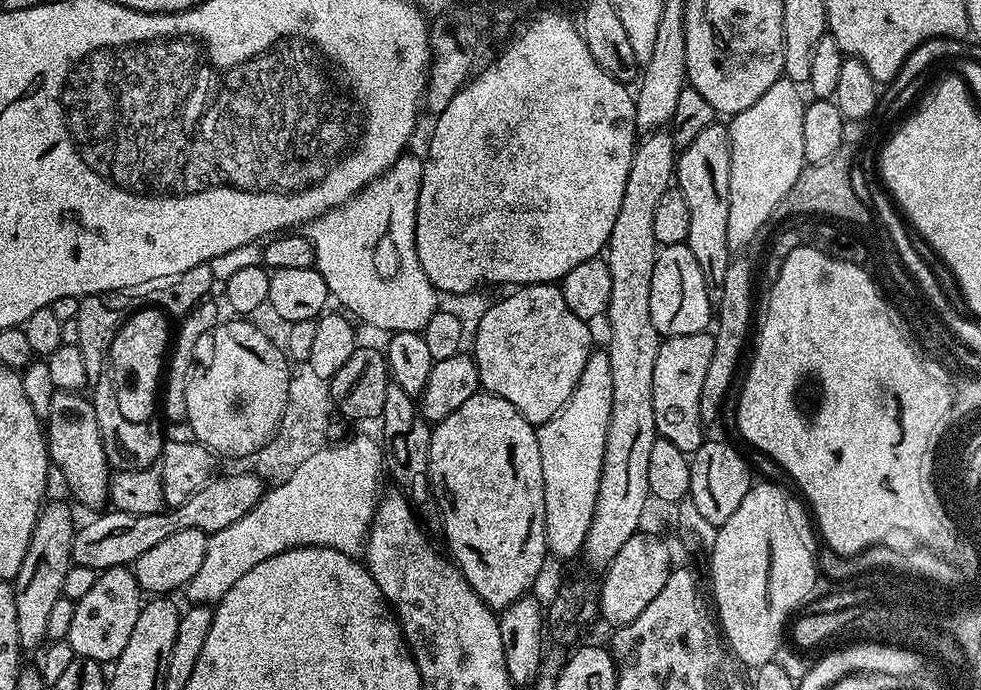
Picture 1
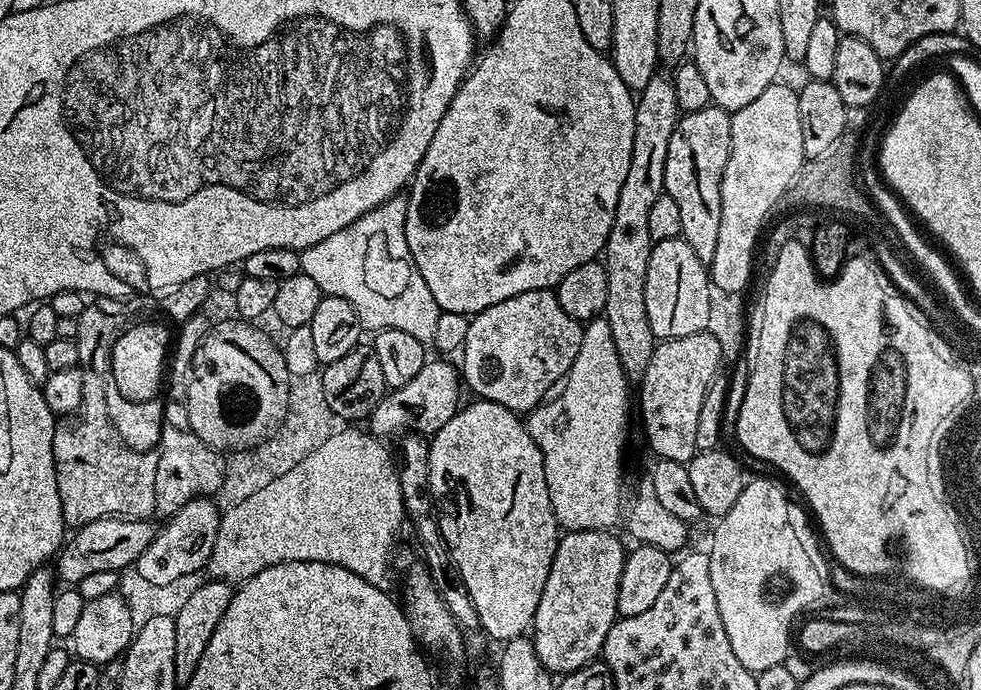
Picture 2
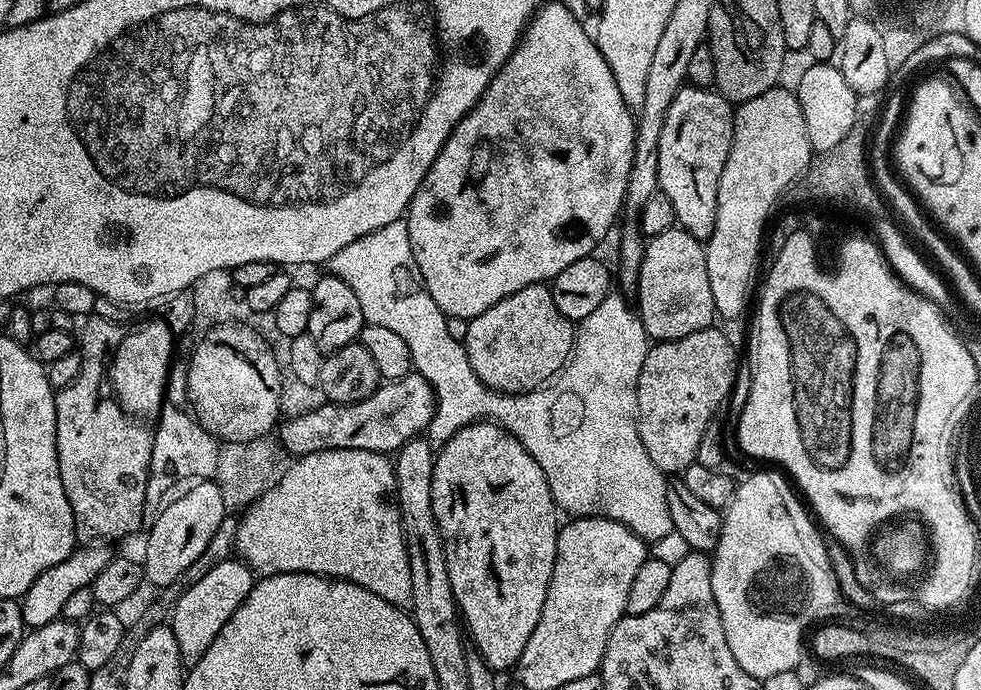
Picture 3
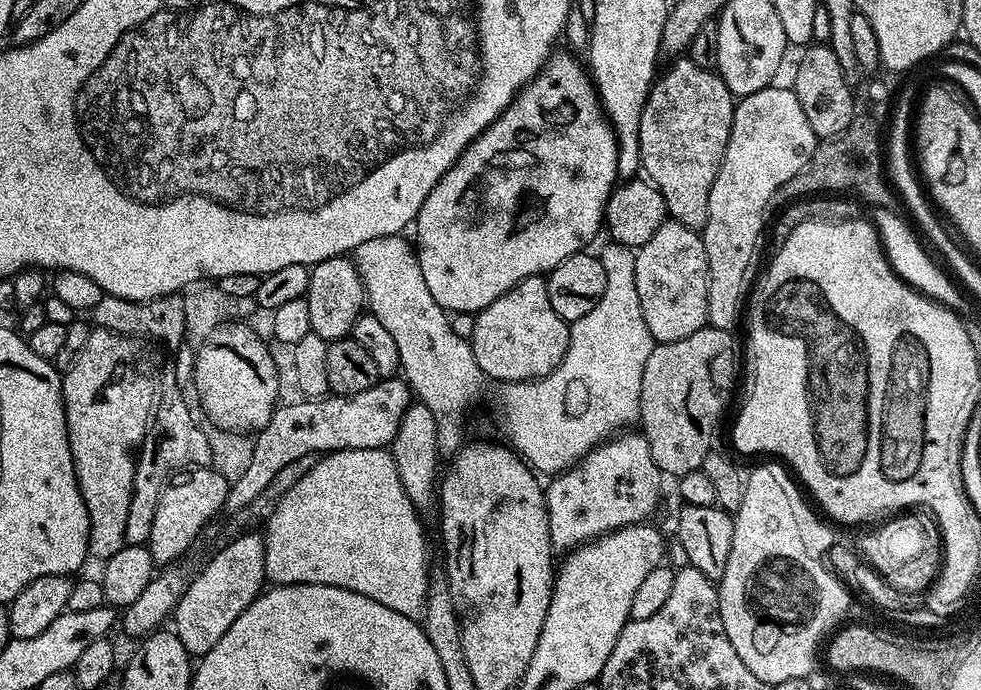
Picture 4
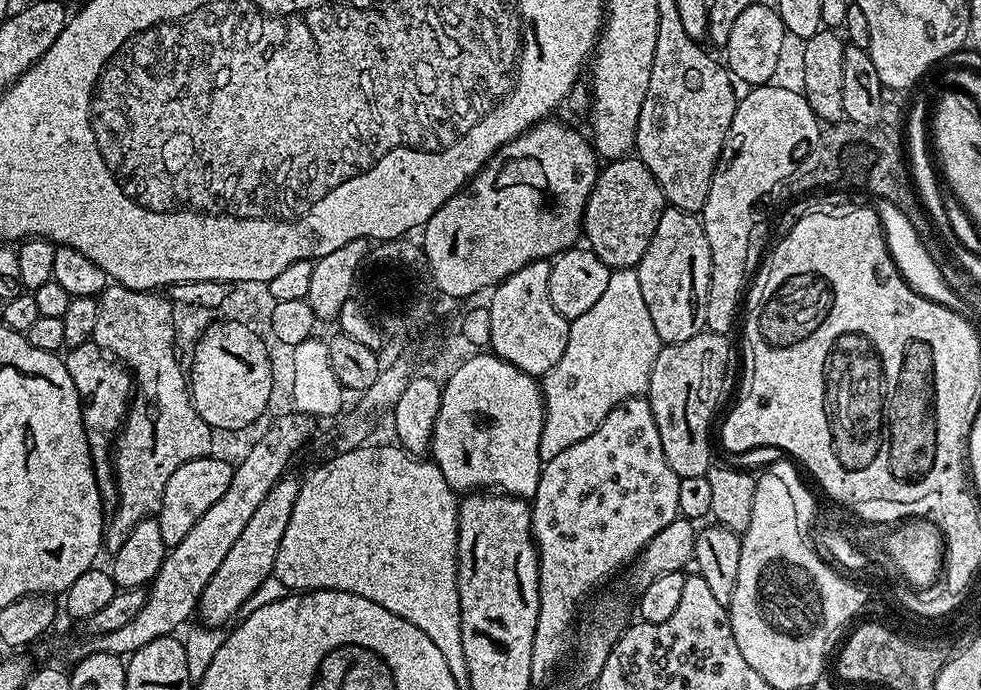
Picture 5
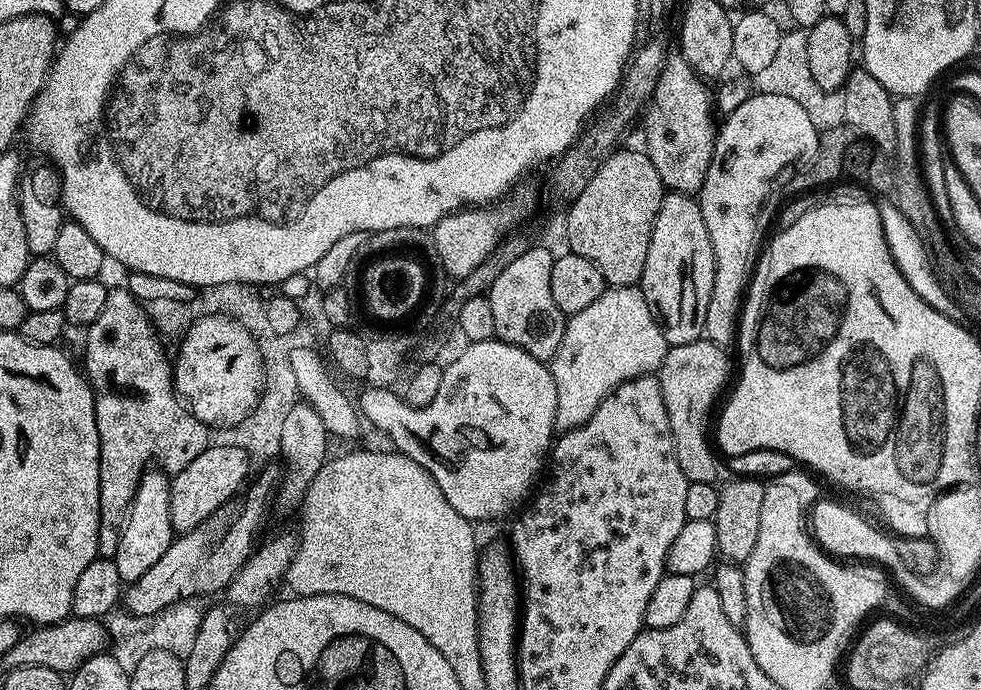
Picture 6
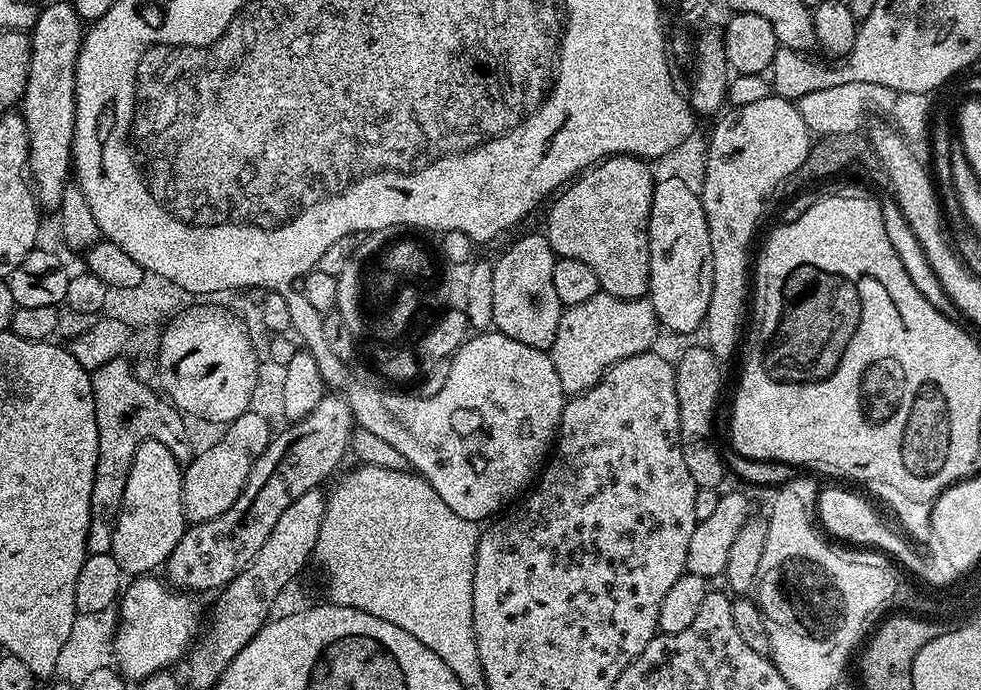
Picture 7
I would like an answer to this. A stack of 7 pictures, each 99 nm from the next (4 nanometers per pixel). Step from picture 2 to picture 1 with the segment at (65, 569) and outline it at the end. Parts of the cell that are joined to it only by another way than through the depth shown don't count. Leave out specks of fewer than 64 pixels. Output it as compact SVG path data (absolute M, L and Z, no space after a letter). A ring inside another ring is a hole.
M239 474L240 476L217 475L209 484L202 486L194 498L186 498L182 506L168 508L154 514L130 514L104 510L88 525L81 527L72 543L72 562L82 566L90 566L97 570L105 568L123 568L135 565L146 550L154 550L158 542L170 538L170 534L178 534L178 530L202 530L206 533L226 530L230 522L238 522L242 514L250 511L264 495L266 488L261 477L255 474Z

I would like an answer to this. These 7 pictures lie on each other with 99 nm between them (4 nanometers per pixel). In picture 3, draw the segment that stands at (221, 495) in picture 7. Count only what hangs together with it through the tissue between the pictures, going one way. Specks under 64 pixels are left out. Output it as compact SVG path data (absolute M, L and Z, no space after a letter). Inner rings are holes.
M215 479L202 482L194 486L194 490L182 494L174 502L170 502L158 514L152 528L147 529L148 541L144 544L144 556L142 555L142 567L144 580L149 584L170 585L183 577L187 568L202 554L203 550L214 537L219 523L226 515L226 509L222 502L222 490Z

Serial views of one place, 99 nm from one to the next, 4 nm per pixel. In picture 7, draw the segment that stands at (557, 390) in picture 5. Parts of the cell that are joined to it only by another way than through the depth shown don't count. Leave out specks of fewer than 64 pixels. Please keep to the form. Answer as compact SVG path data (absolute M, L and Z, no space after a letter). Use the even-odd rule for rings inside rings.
M599 291L594 298L578 302L578 306L564 308L560 313L558 334L550 349L562 390L569 397L590 390L618 362L649 351L655 345L652 343L656 340L656 332L656 311L648 298L623 300Z

